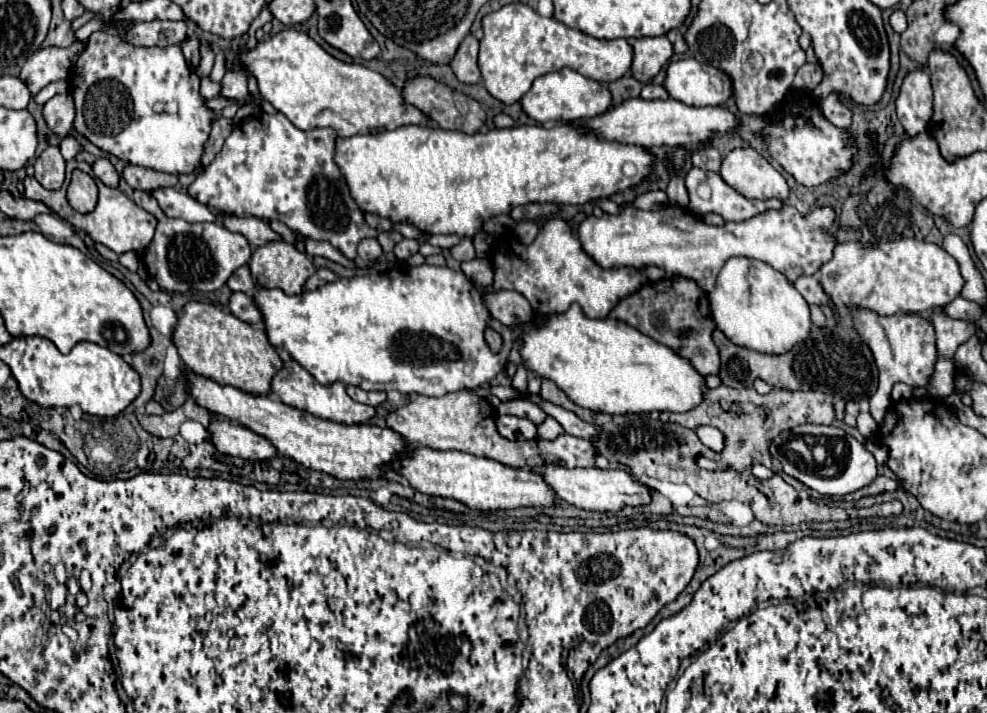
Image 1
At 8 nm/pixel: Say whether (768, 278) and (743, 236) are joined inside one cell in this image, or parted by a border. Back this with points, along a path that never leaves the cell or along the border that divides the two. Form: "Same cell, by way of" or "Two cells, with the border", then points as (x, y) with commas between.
Two cells, with the border (712, 291), (724, 263), (728, 259), (737, 256), (763, 261), (776, 269), (776, 271), (780, 271), (790, 283), (794, 284)

